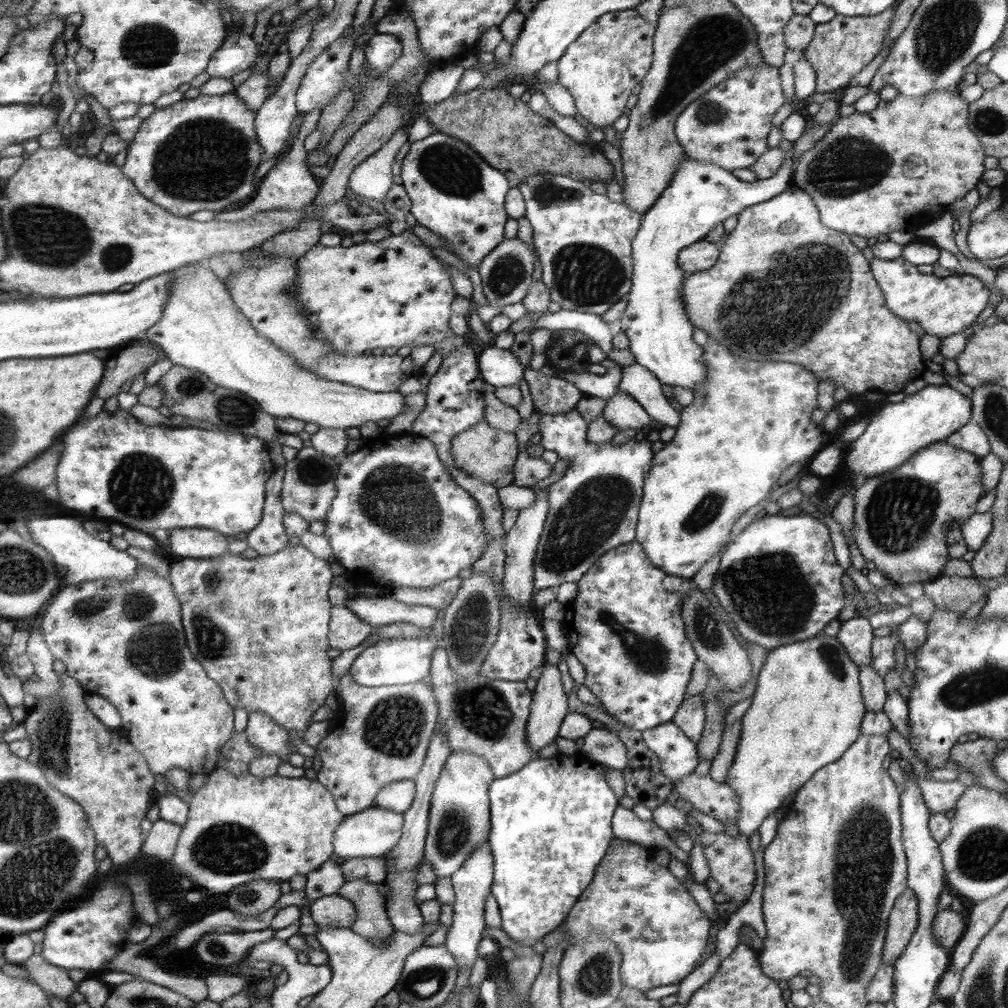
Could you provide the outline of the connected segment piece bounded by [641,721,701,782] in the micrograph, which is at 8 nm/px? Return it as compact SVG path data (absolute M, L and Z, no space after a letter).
M673 721L643 730L646 746L656 754L661 771L672 782L692 774L700 764L697 746Z

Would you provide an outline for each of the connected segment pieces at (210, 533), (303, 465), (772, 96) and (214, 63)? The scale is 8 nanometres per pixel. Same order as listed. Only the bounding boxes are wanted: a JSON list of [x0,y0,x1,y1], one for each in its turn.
[[169,529,229,558],[281,447,340,523],[675,63,784,172],[207,32,264,78]]

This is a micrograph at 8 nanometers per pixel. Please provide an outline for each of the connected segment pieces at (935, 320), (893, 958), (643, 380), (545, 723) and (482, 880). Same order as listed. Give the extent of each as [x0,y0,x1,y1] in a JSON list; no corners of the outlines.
[[872,257,991,338],[883,887,919,966],[617,362,679,427],[527,663,569,754],[445,838,495,970]]

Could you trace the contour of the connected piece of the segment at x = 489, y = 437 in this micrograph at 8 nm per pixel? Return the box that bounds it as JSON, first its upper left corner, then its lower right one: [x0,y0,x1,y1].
[451,420,519,489]

